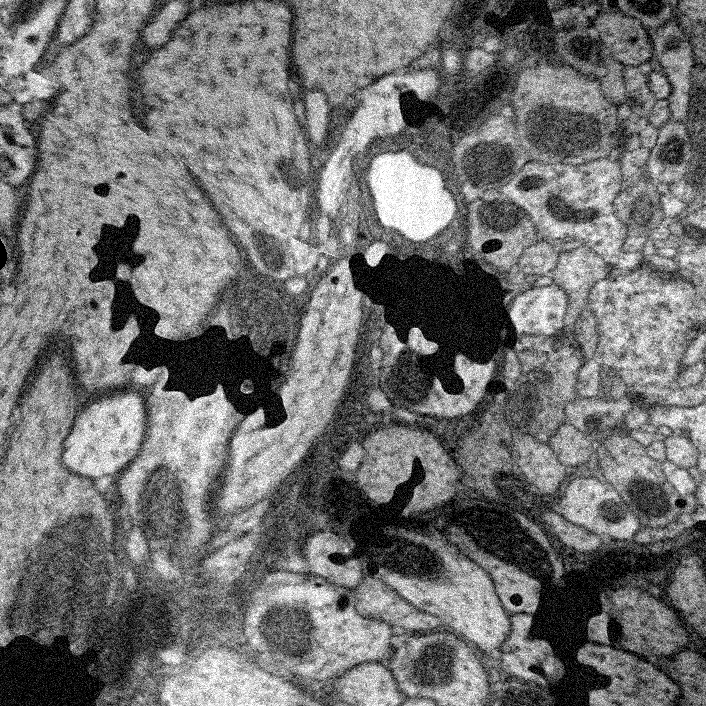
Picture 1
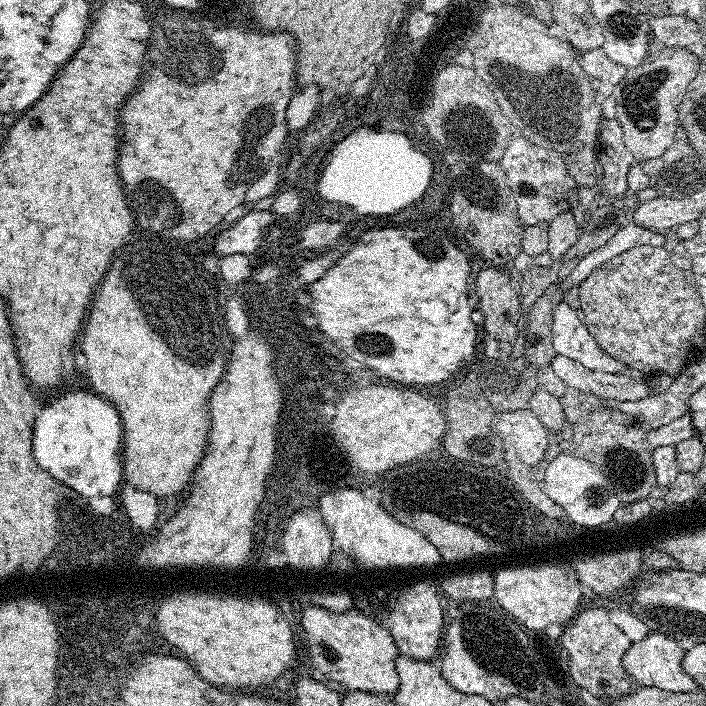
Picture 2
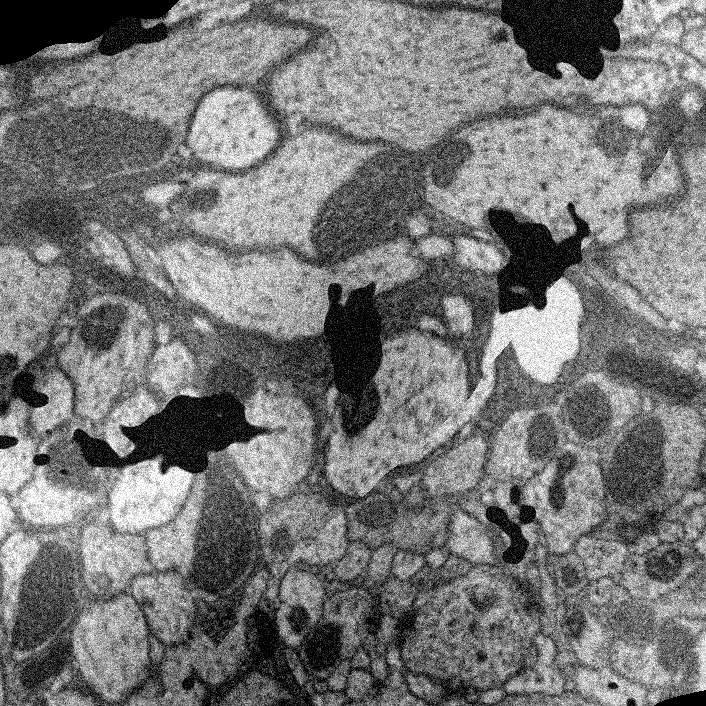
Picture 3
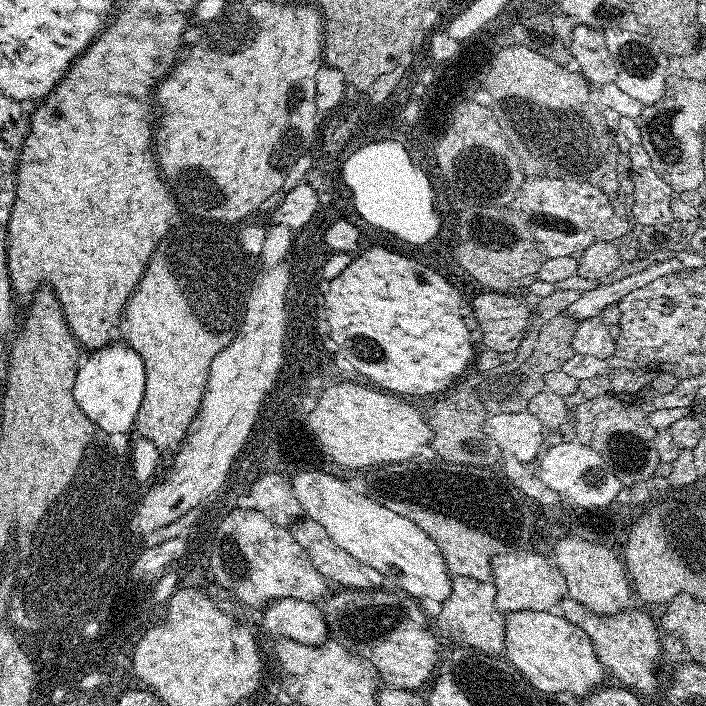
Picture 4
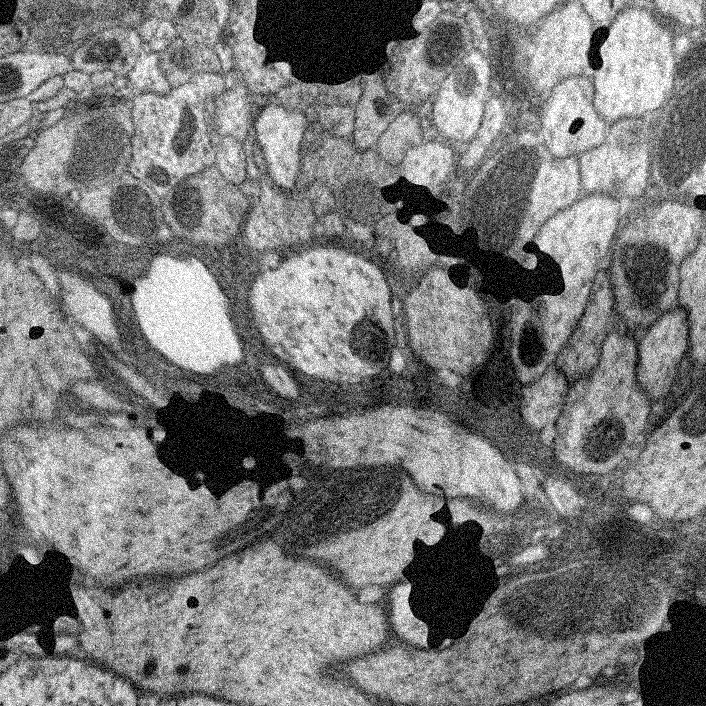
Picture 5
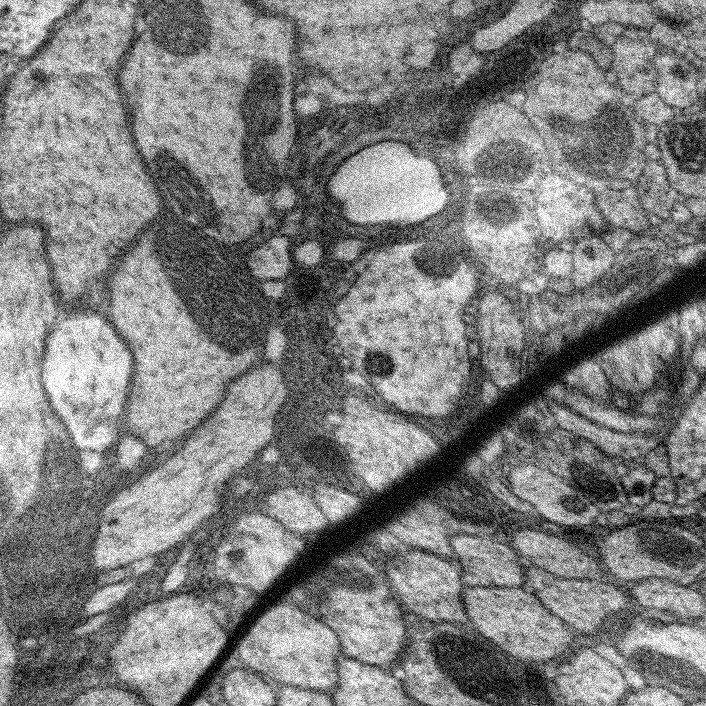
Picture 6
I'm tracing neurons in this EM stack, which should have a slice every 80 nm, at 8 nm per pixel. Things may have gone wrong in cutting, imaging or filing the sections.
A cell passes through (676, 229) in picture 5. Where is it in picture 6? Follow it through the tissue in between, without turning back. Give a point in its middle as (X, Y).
(350, 596)

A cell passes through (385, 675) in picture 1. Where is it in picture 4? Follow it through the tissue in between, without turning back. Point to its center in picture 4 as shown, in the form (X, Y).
(290, 619)

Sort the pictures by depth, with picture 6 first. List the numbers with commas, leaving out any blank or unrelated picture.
6, 2, 4, 3, 5, 1

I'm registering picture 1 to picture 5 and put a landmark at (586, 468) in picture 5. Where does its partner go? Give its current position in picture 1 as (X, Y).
(245, 604)

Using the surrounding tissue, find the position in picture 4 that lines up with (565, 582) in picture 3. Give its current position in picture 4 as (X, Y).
(672, 240)

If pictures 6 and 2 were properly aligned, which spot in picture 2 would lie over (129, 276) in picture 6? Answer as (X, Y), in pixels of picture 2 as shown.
(94, 314)

